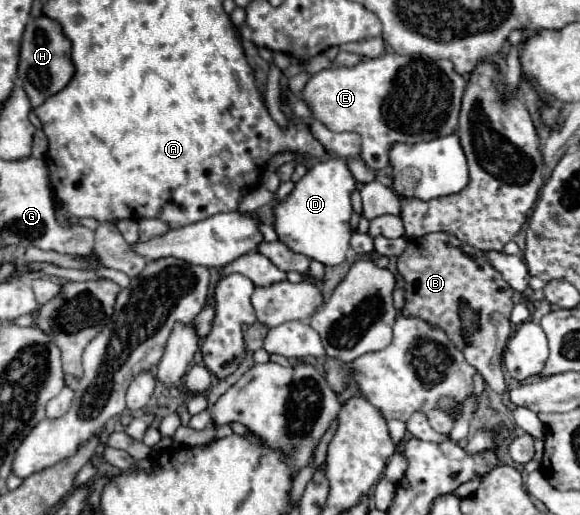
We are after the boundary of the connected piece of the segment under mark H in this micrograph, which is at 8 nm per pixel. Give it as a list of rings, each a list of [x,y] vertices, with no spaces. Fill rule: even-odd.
[[[48,17],[32,19],[26,25],[22,47],[20,47],[20,63],[18,63],[18,79],[22,89],[26,91],[32,107],[38,107],[54,93],[62,91],[74,75],[74,65],[70,61],[70,41],[64,37],[62,27]]]

